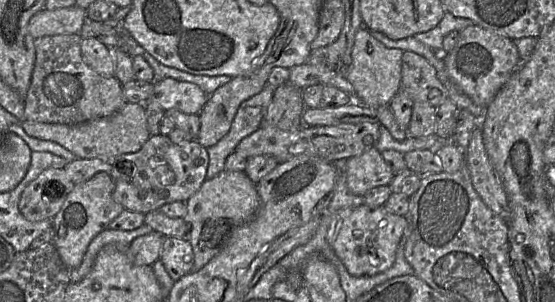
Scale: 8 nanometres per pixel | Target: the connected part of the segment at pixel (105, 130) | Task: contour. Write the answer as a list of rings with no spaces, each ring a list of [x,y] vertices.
[[[126,103],[116,113],[81,124],[21,122],[25,132],[34,138],[60,144],[78,159],[110,158],[138,152],[151,134],[148,129],[144,104]]]

